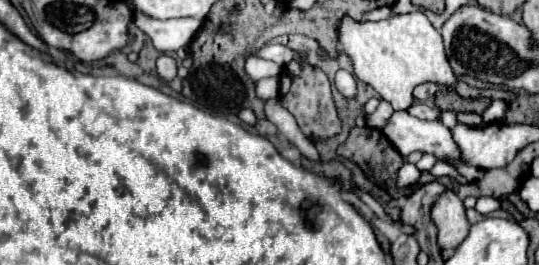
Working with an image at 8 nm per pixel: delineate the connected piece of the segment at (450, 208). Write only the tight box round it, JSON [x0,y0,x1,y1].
[430,191,470,247]

